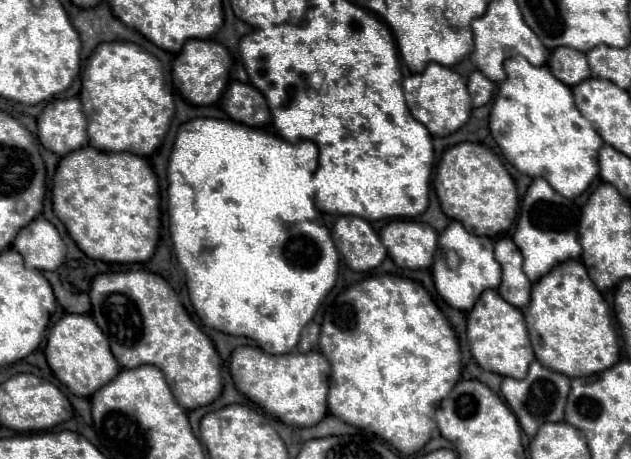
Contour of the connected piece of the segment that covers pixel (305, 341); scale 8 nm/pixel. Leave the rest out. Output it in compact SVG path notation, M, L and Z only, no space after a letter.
M310 322L304 330L302 330L302 336L300 336L300 342L298 342L298 350L300 352L308 352L312 348L316 348L318 344L318 324Z

